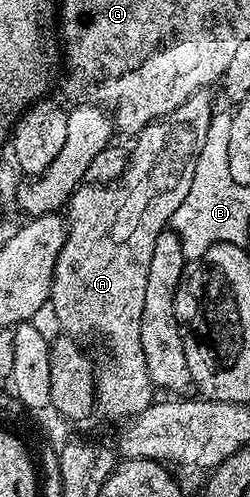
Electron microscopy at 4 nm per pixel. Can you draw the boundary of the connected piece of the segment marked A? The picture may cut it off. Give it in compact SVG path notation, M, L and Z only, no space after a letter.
M210 89L196 91L176 111L167 117L153 121L136 135L134 153L129 154L126 169L117 181L110 184L83 183L70 196L64 209L68 222L64 247L58 252L54 268L54 282L50 288L49 308L54 308L54 317L63 334L75 339L82 337L102 337L110 348L107 359L96 373L94 399L97 412L102 412L110 421L136 417L151 405L156 393L150 384L148 367L144 363L144 351L140 347L140 315L144 311L144 286L148 283L148 266L152 260L152 246L156 235L170 225L172 215L188 187L192 187L192 175L198 166L198 158L204 149L204 135L212 123L216 106Z

